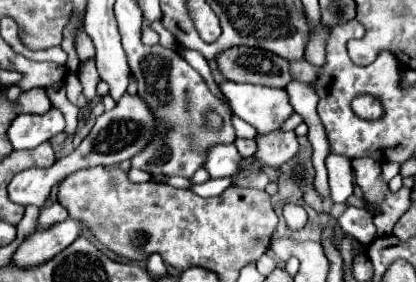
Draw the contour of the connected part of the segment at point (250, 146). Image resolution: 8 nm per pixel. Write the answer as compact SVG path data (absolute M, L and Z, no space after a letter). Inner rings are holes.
M237 138L237 140L235 140L235 146L237 146L237 150L241 152L241 156L243 156L243 158L253 156L253 154L255 154L255 150L257 150L255 140L241 140L241 138Z

